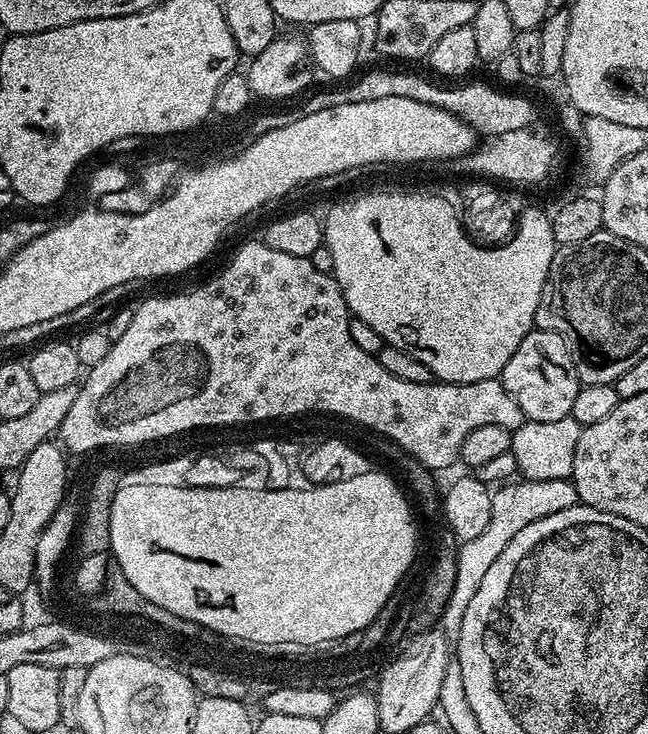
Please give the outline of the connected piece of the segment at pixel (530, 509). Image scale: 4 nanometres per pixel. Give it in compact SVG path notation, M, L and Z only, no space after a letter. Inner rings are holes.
M520 478L515 482L505 482L499 485L492 494L490 523L486 526L486 530L482 530L482 534L478 534L478 538L470 538L459 545L456 558L457 577L454 581L453 593L450 594L450 600L445 606L442 619L443 631L452 638L460 635L460 627L462 626L462 618L466 614L466 606L470 606L478 586L482 586L482 578L486 578L486 570L490 570L490 566L494 566L494 561L498 559L498 554L502 554L502 550L506 550L506 542L510 542L510 538L514 538L514 534L518 534L524 527L530 526L530 522L538 522L538 518L546 518L550 514L558 514L558 510L570 510L579 503L578 490L573 486L571 479L554 478L549 482L547 480Z

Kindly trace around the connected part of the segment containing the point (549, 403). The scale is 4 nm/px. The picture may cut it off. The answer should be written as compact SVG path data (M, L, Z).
M551 330L528 332L526 338L522 338L522 346L510 354L510 362L506 362L498 379L506 394L522 406L525 421L534 422L558 422L571 416L574 398L578 398L578 390L582 386L568 344Z

